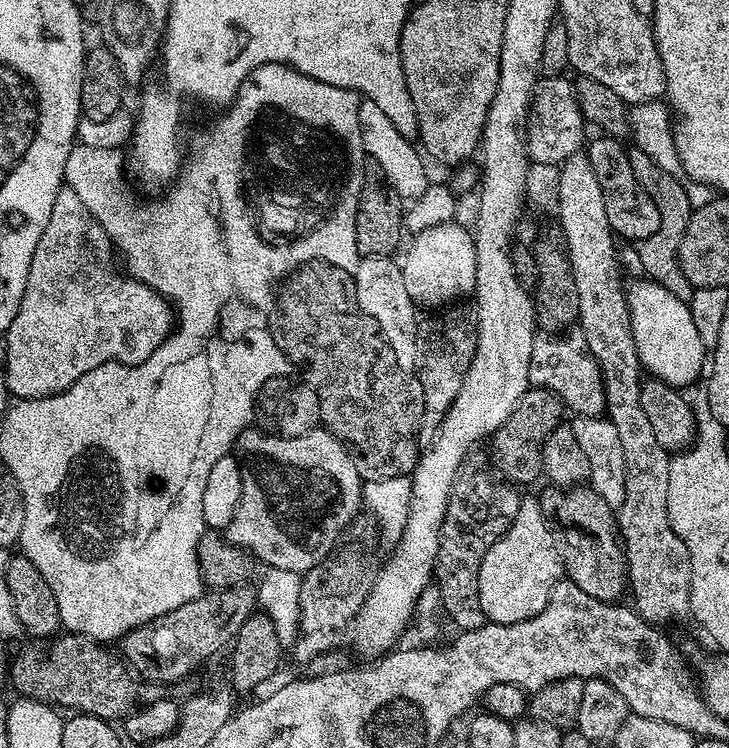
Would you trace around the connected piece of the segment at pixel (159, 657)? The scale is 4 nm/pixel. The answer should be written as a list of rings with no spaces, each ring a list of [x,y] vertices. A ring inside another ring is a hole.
[[[251,587],[208,590],[152,623],[130,630],[119,641],[118,652],[137,677],[156,679],[160,684],[176,684],[224,647],[225,651],[235,641],[238,630],[242,630],[242,622],[254,615],[257,608],[257,593]]]

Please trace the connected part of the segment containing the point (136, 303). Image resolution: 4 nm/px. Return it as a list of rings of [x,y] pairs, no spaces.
[[[67,186],[61,188],[58,198],[54,198],[54,210],[50,210],[50,222],[46,222],[46,230],[42,230],[42,238],[38,238],[38,246],[34,250],[34,258],[30,262],[30,274],[26,278],[26,290],[22,294],[22,302],[18,306],[18,314],[14,314],[14,322],[10,322],[7,336],[3,337],[4,360],[8,363],[8,391],[13,397],[21,400],[36,400],[39,396],[56,396],[70,387],[82,374],[90,374],[103,364],[141,364],[160,343],[170,335],[174,328],[174,308],[163,296],[159,296],[150,286],[146,286],[141,280],[134,280],[131,276],[116,269],[114,253],[114,241],[108,236],[106,230],[96,221],[90,210]]]

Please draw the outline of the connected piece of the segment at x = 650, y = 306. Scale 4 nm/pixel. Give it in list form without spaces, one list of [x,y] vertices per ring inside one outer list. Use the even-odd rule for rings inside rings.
[[[641,279],[626,288],[628,324],[632,327],[641,369],[649,377],[666,382],[677,390],[687,389],[687,384],[694,383],[700,371],[706,368],[706,349],[702,338],[698,338],[694,318],[690,318],[690,310],[685,301],[652,279]]]

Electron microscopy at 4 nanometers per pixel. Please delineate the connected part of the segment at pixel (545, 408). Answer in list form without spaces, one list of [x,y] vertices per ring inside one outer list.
[[[529,387],[522,394],[518,406],[514,406],[510,418],[506,418],[506,422],[502,422],[502,426],[491,437],[490,460],[495,471],[500,471],[505,476],[505,481],[516,486],[532,484],[536,479],[541,479],[545,475],[543,447],[546,438],[562,423],[564,414],[566,415],[565,404],[554,393],[546,388]]]

